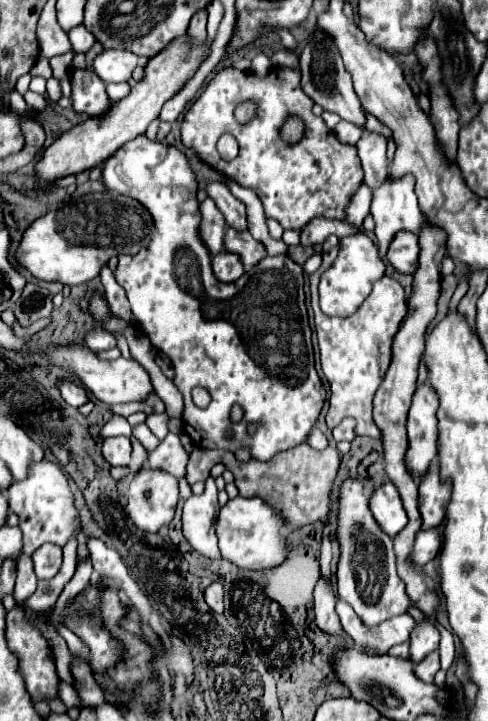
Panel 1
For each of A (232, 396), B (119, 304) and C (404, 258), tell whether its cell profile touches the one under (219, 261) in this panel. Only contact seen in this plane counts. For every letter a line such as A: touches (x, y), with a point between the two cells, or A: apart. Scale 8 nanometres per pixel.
A: touches (219, 278)
B: apart
C: apart

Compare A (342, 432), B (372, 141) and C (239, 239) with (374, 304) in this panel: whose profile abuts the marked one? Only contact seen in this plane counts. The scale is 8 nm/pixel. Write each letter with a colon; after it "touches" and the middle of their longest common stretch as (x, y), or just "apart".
A: touches (343, 420)
B: apart
C: apart

